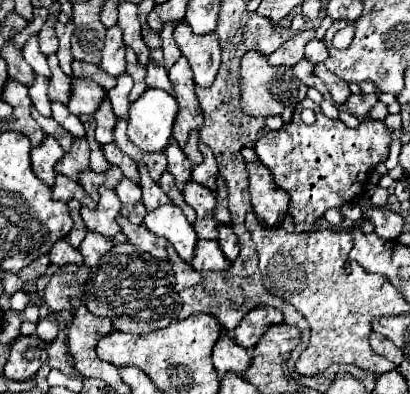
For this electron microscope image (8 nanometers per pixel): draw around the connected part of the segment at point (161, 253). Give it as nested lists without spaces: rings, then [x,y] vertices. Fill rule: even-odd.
[[[119,216],[117,222],[119,222],[123,234],[127,236],[127,240],[129,240],[131,244],[135,244],[139,250],[149,252],[149,254],[153,254],[155,258],[163,258],[163,260],[167,258],[167,250],[165,250],[167,240],[165,240],[165,238],[159,238],[157,234],[151,234],[151,230],[147,230],[143,224],[141,224],[141,226],[131,224],[125,216]]]

